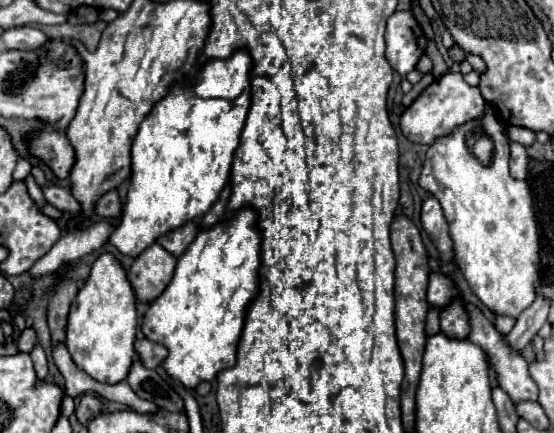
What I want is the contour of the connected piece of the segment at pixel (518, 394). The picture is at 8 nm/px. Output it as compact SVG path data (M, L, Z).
M466 304L466 310L468 310L468 314L470 314L470 324L472 324L472 330L470 330L470 334L468 334L468 340L474 342L474 344L478 344L478 346L488 354L488 358L490 358L490 362L492 362L496 374L498 374L498 384L500 384L500 388L502 388L516 404L518 404L518 402L526 402L526 400L534 400L534 402L536 402L536 400L538 400L538 386L536 386L536 382L532 380L532 376L528 374L528 364L526 364L526 360L524 360L520 354L516 354L516 352L510 350L510 346L504 342L502 334L484 318L484 314L480 314L472 304Z

